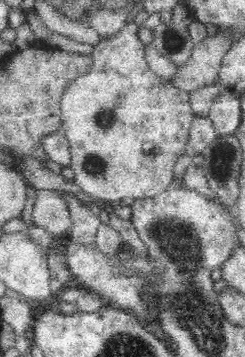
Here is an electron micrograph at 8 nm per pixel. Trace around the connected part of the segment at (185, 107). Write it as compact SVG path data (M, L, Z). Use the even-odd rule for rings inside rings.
M130 16L130 18L128 18L130 22L125 25L124 28L120 28L116 34L112 34L112 36L100 36L100 38L98 38L98 42L92 45L90 55L93 58L93 63L89 68L89 72L70 83L61 98L62 129L66 133L69 145L71 146L71 167L75 172L74 181L78 186L81 186L88 192L88 194L96 198L101 198L108 203L111 201L117 203L122 198L126 197L132 197L134 199L142 197L150 198L156 196L158 193L164 192L164 190L170 186L174 178L173 170L176 161L185 154L184 148L186 142L188 142L191 126L195 117L193 108L191 107L191 93L181 88L176 88L172 83L156 75L148 66L144 58L144 44L138 39L138 26L134 22L134 19L134 16Z

